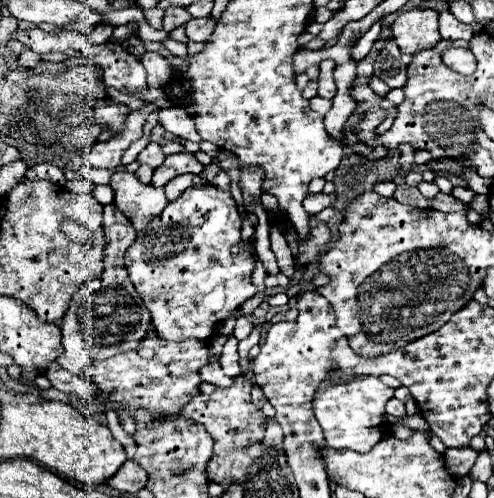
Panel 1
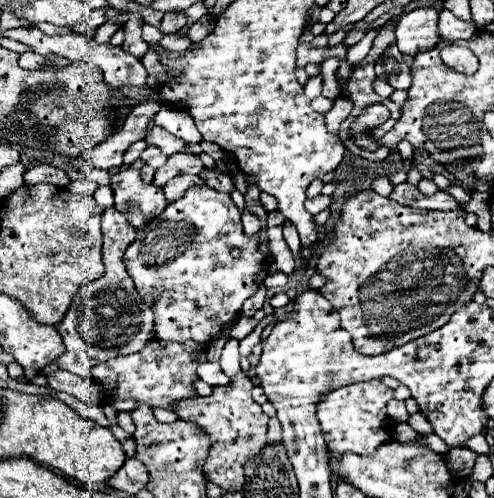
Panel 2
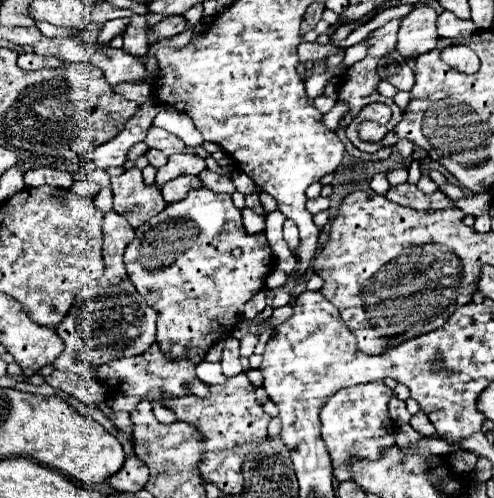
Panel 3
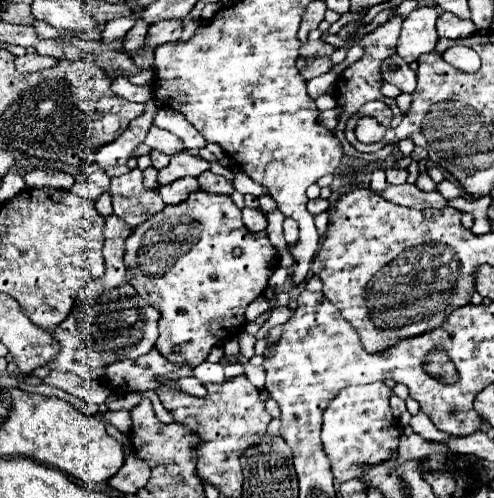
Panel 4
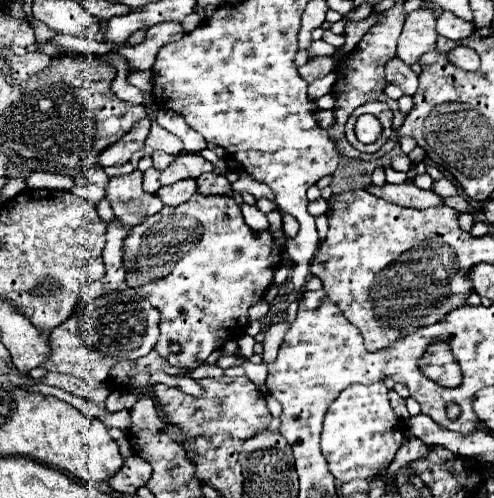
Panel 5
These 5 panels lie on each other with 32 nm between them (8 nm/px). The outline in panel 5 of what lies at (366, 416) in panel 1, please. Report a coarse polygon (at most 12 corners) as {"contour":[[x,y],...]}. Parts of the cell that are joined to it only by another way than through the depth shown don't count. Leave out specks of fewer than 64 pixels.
{"contour":[[384,382],[344,388],[324,416],[338,482],[386,470],[404,422]]}

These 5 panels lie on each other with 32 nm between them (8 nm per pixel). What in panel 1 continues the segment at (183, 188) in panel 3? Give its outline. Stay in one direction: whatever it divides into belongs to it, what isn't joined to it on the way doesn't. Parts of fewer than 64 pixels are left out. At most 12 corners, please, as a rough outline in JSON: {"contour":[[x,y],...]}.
{"contour":[[196,174],[176,176],[166,184],[168,200],[176,200],[186,188],[202,184]]}

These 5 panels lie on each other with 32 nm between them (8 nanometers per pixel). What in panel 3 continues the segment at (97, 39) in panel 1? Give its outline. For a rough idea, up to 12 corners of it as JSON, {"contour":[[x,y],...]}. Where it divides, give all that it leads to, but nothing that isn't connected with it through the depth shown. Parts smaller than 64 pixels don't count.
{"contour":[[128,18],[108,20],[98,34],[98,44],[108,44],[126,30]]}

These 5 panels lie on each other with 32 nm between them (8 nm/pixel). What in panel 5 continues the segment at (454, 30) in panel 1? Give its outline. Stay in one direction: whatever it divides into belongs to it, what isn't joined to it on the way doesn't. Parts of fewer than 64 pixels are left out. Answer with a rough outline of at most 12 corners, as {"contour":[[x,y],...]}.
{"contour":[[442,12],[436,20],[440,36],[468,38],[474,24]]}

